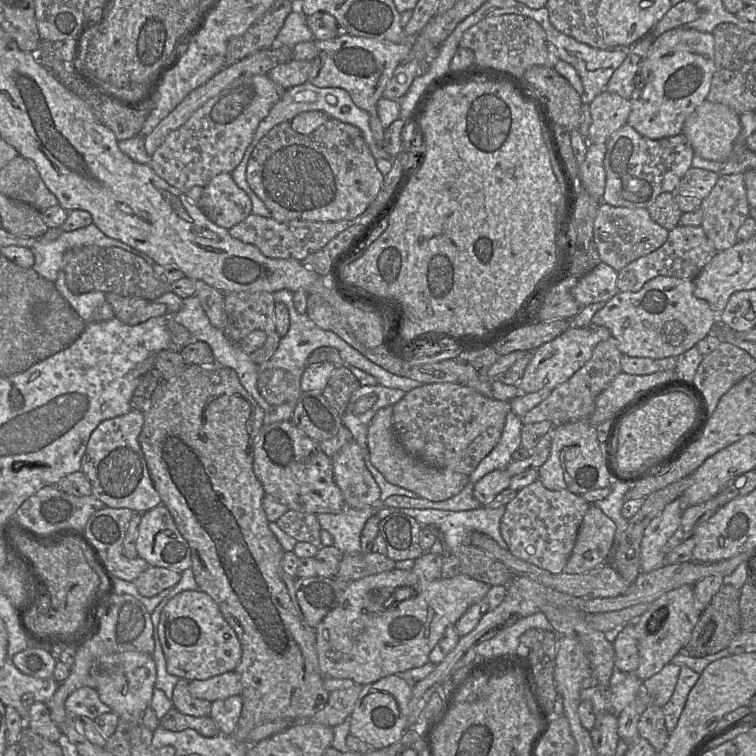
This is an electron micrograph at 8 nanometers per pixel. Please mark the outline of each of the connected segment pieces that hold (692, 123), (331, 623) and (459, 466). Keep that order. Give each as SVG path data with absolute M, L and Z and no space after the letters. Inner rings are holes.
M707 100L686 119L682 128L694 154L716 162L729 158L740 132L739 114L724 104Z
M396 568L348 582L342 603L315 629L319 667L324 679L351 679L356 684L367 685L422 667L429 662L429 654L445 629L456 624L470 606L481 601L490 587L463 574L426 581L412 571ZM402 587L413 588L416 595L396 601L392 596Z
M432 383L406 392L392 408L394 433L408 454L432 467L469 476L499 442L506 416L511 411L511 402L486 397L475 389L455 383Z

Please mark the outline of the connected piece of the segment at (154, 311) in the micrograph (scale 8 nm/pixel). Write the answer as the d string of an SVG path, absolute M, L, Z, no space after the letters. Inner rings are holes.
M113 292L105 293L105 297L115 317L127 325L137 325L150 318L169 315L165 304L139 297L124 297Z

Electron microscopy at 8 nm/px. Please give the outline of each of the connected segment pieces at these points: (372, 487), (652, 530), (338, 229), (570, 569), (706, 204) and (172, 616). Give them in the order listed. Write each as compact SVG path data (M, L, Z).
M354 439L346 443L331 459L334 479L345 505L360 509L379 501L380 488L367 469L362 449Z
M677 498L649 523L640 545L641 572L651 572L665 565L665 545L679 527L683 512Z
M251 213L228 231L233 238L257 247L266 257L302 261L310 254L322 249L335 236L353 225L354 221L351 220L338 222L313 222L306 220L278 222L272 217L263 217Z
M591 504L578 530L576 542L563 572L580 574L610 564L616 525L600 508Z
M744 174L720 176L709 195L702 200L703 220L701 227L717 252L726 250L738 242L737 232L750 216L750 206L744 183Z
M201 590L181 592L167 603L160 616L158 634L167 672L188 681L206 680L235 671L242 657L235 631L215 601Z

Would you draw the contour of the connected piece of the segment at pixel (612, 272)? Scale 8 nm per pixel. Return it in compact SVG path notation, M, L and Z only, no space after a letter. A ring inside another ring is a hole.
M600 262L593 270L579 278L572 289L572 296L582 307L596 302L607 302L620 292L617 278L618 272L613 267Z

